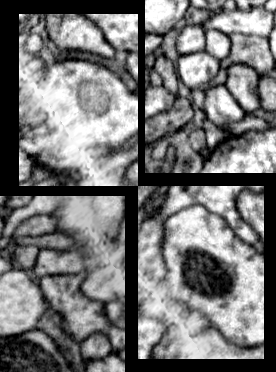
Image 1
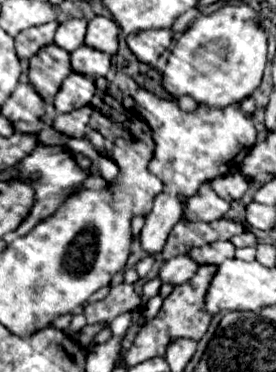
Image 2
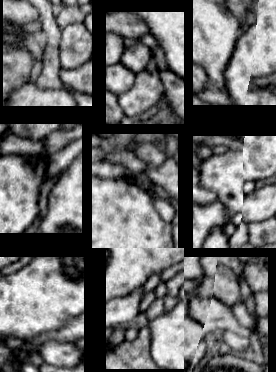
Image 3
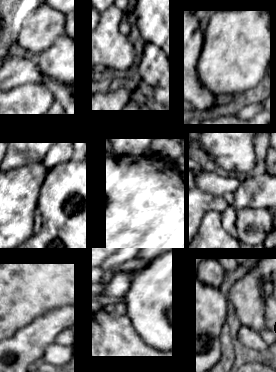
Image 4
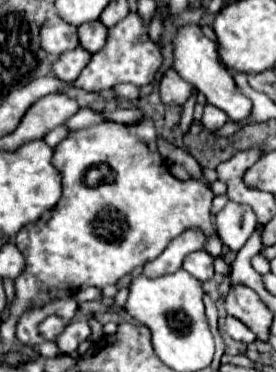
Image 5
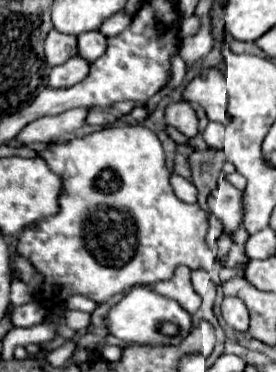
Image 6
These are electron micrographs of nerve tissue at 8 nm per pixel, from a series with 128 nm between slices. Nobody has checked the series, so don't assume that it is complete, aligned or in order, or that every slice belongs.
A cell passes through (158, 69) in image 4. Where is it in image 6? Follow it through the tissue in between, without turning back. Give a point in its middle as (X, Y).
(179, 114)

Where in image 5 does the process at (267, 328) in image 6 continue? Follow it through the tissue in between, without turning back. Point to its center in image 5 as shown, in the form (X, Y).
(241, 304)

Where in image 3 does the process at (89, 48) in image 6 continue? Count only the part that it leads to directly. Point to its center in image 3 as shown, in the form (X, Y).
(118, 79)

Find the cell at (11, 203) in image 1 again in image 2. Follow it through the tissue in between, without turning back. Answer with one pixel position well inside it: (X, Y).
(230, 187)

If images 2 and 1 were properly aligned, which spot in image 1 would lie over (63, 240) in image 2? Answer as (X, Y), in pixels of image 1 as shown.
(209, 244)

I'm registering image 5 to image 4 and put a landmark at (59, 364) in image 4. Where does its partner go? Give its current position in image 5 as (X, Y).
(80, 351)

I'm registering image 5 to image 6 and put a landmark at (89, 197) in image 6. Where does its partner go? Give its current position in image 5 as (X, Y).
(87, 181)

